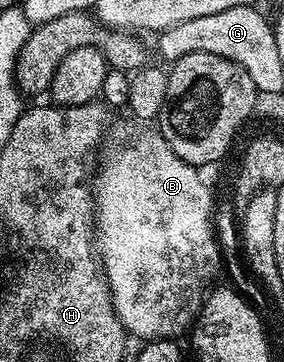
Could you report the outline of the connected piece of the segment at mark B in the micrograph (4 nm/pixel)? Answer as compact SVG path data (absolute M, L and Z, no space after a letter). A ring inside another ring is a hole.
M159 132L140 133L137 137L124 137L112 149L108 161L101 160L94 173L94 200L96 202L96 224L94 226L94 241L98 246L98 256L102 266L105 281L108 283L108 290L112 293L114 311L118 319L123 323L125 330L133 338L141 337L141 342L166 341L169 339L180 339L180 336L191 330L195 320L200 316L200 308L213 288L212 280L216 272L222 269L222 258L220 245L216 241L216 228L212 225L214 212L214 195L205 190L205 184L201 177L201 170L178 159L174 151L165 143Z

